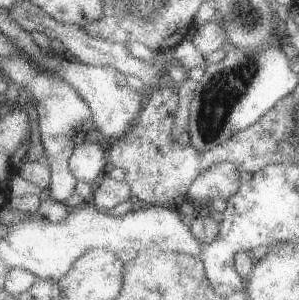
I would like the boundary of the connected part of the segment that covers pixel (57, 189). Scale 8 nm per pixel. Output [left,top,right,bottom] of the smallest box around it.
[28,72,94,204]

